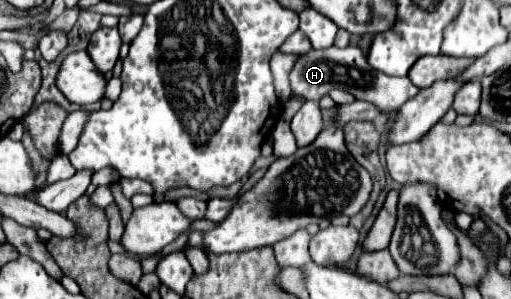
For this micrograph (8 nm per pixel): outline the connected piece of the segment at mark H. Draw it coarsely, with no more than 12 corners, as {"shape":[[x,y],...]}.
{"shape":[[362,48],[310,50],[290,72],[292,92],[332,88],[392,116],[418,88],[368,64]]}

